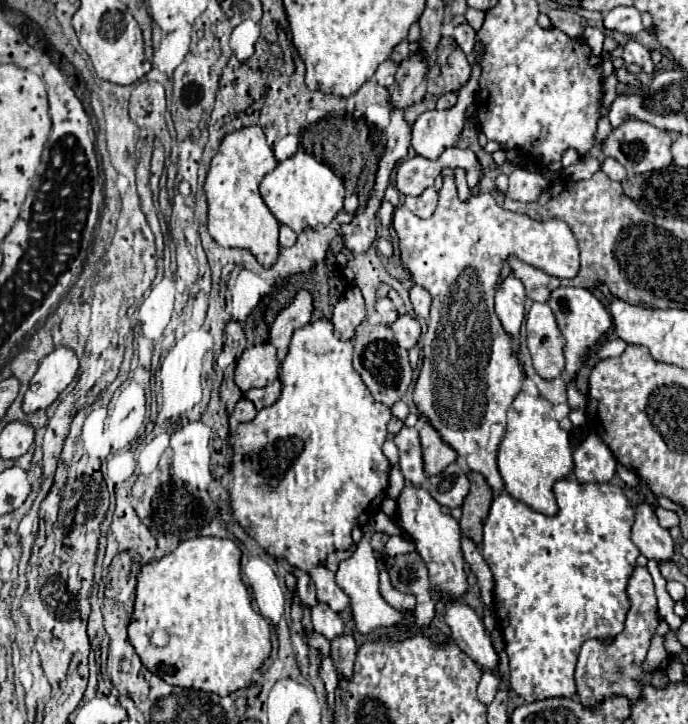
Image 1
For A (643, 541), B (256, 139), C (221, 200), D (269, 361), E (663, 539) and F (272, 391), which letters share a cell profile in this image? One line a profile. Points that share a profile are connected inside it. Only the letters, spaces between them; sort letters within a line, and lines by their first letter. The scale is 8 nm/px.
A E
B C
D
F

